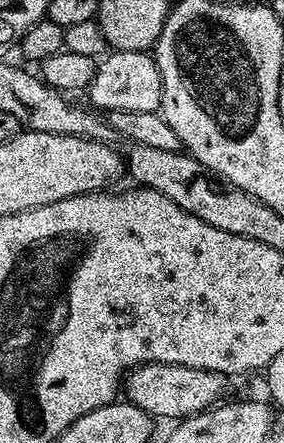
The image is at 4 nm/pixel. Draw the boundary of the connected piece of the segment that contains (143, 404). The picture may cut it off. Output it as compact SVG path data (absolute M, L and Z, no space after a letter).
M176 363L137 365L124 378L124 397L149 417L167 417L170 423L174 423L219 404L227 396L226 381L227 378L216 371L184 367Z

